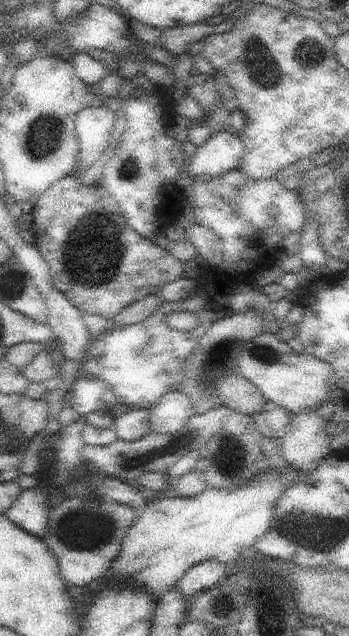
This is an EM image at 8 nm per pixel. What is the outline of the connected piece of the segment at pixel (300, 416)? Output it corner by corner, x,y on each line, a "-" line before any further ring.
302,411
293,415
286,434
281,438
283,444
283,462
297,473
313,473
331,453
330,435
324,431
325,420
316,411

